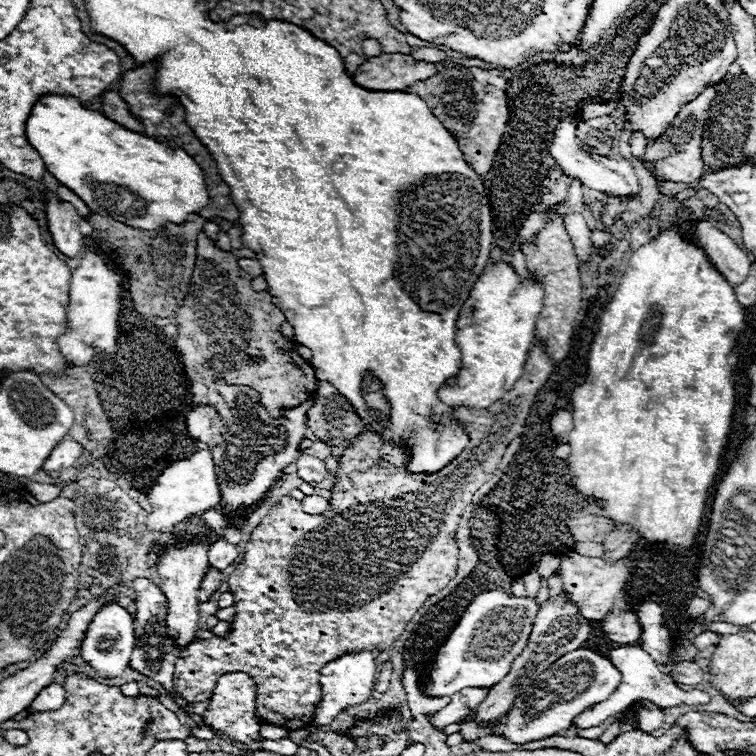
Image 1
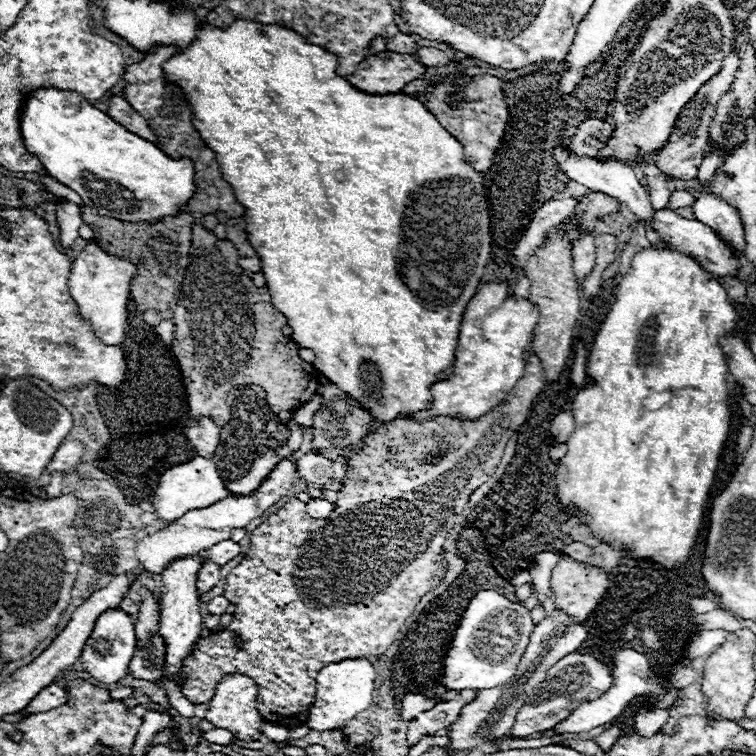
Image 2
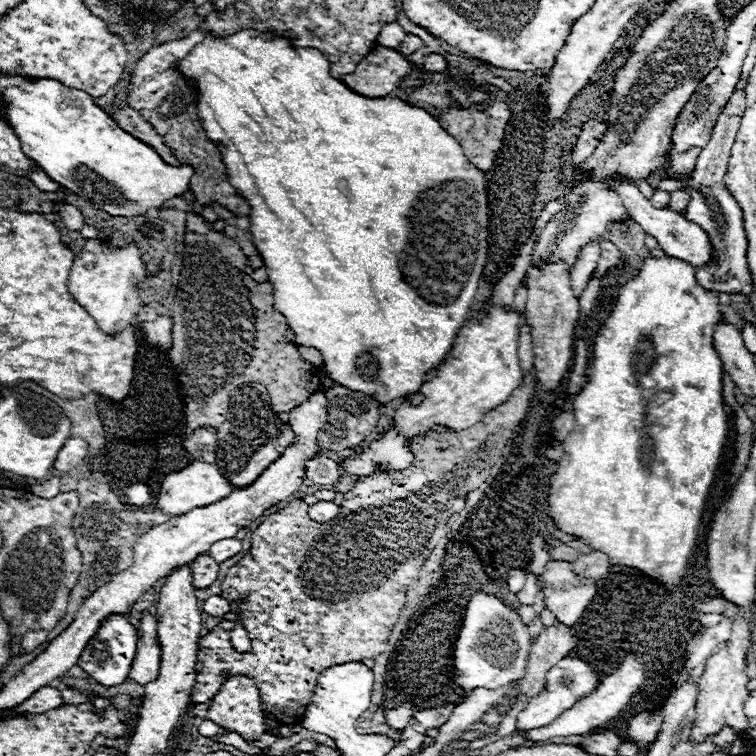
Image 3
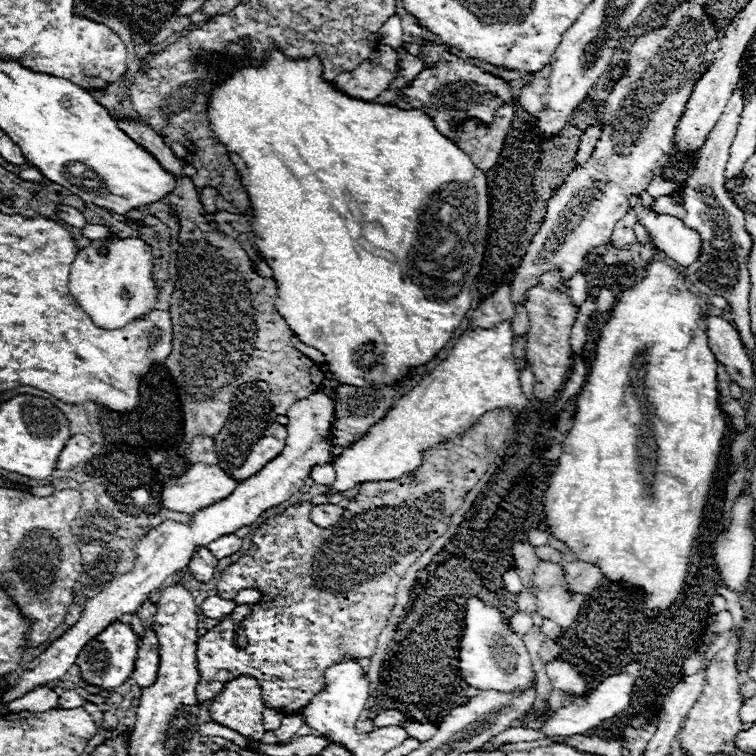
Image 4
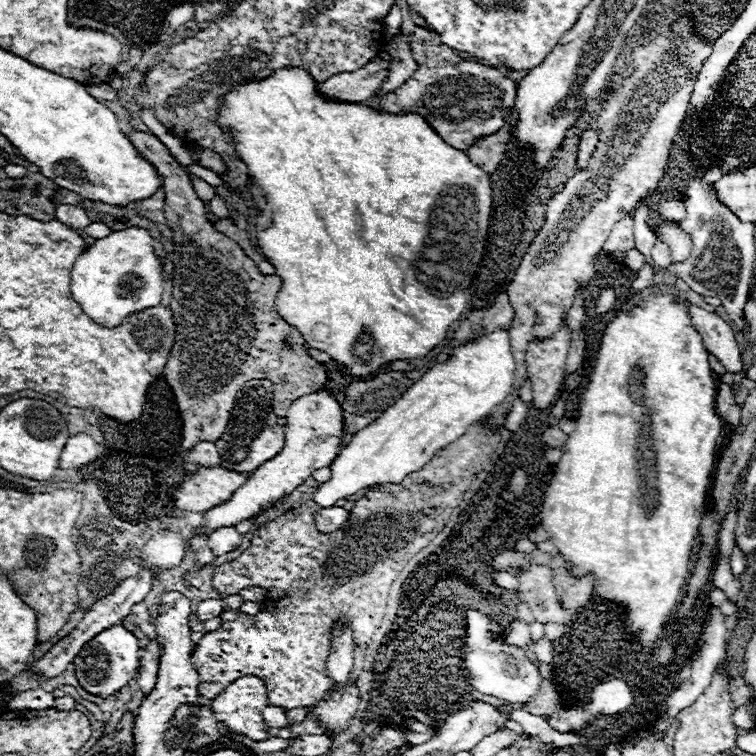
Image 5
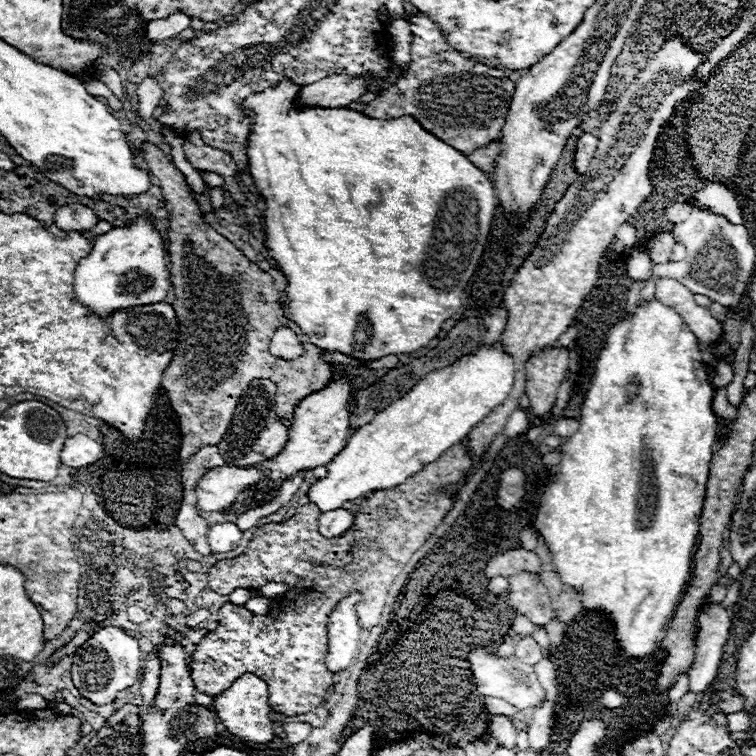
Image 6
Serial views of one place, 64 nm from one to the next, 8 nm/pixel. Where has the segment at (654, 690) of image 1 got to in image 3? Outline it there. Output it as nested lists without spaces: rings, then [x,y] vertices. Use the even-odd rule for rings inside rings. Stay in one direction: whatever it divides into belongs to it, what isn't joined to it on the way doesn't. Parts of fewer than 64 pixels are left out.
[[[628,654],[624,658],[624,662],[620,664],[620,668],[614,674],[606,676],[602,680],[600,688],[596,688],[596,692],[592,692],[592,696],[586,696],[584,700],[576,702],[572,708],[568,708],[568,712],[560,714],[560,718],[556,718],[552,724],[548,724],[544,728],[534,728],[532,732],[522,732],[522,736],[526,736],[526,740],[544,742],[552,736],[572,736],[572,734],[584,736],[584,734],[590,734],[600,724],[604,724],[604,722],[612,720],[614,716],[618,716],[624,710],[624,706],[628,704],[628,696],[632,696],[640,688],[642,682],[644,682],[644,662],[638,656]]]

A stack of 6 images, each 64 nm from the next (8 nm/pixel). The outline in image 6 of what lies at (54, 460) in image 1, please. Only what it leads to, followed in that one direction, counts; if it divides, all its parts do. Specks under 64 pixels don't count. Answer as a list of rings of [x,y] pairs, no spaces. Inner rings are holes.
[[[76,434],[64,442],[62,464],[70,466],[70,468],[82,468],[82,466],[98,462],[102,458],[102,454],[104,454],[104,450],[96,440],[88,438],[84,434]]]

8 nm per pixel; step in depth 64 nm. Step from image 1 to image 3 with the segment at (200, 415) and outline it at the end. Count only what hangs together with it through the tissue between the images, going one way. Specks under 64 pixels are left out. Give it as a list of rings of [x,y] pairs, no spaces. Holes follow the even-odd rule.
[[[200,428],[192,434],[188,434],[184,448],[194,460],[204,460],[204,462],[216,462],[216,434],[208,432],[210,428]]]

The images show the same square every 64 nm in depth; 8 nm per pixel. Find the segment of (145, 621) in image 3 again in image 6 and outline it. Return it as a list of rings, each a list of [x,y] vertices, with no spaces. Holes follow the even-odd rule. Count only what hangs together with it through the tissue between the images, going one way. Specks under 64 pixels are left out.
[[[154,654],[146,660],[146,666],[140,678],[140,692],[144,698],[144,706],[152,704],[152,700],[156,698],[158,686],[160,686],[160,658]]]

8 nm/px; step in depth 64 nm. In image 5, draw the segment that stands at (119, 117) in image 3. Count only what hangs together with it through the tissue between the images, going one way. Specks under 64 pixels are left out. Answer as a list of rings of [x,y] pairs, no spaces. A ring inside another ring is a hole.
[[[132,132],[130,142],[162,178],[164,212],[174,234],[170,308],[178,334],[162,376],[172,388],[180,410],[182,450],[188,452],[200,440],[216,442],[230,422],[238,390],[254,378],[272,380],[280,408],[278,416],[286,418],[294,400],[324,388],[326,370],[322,362],[316,362],[306,352],[308,344],[300,338],[300,332],[276,312],[276,294],[282,288],[282,278],[278,274],[260,274],[258,266],[234,240],[214,230],[188,174],[156,136]],[[286,334],[294,340],[292,350],[282,348],[282,336]]]

